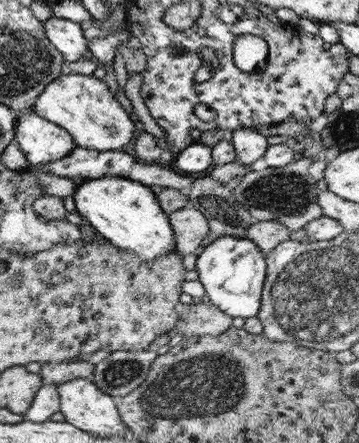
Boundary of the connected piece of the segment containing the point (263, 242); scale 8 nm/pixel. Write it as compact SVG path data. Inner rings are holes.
M263 220L252 223L245 236L251 240L262 254L272 250L277 244L290 238L290 231L278 220Z

